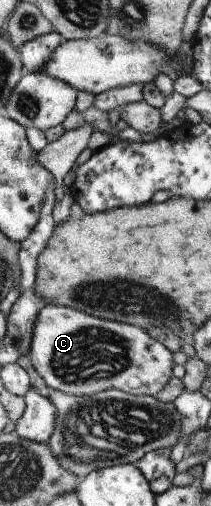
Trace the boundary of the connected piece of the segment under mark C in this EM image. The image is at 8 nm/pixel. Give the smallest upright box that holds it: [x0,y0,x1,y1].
[28,304,174,397]

